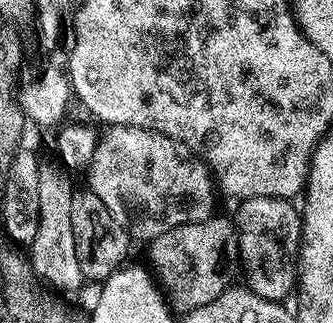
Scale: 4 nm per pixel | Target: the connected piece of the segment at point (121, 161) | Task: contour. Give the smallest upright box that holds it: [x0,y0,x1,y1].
[86,125,217,243]

